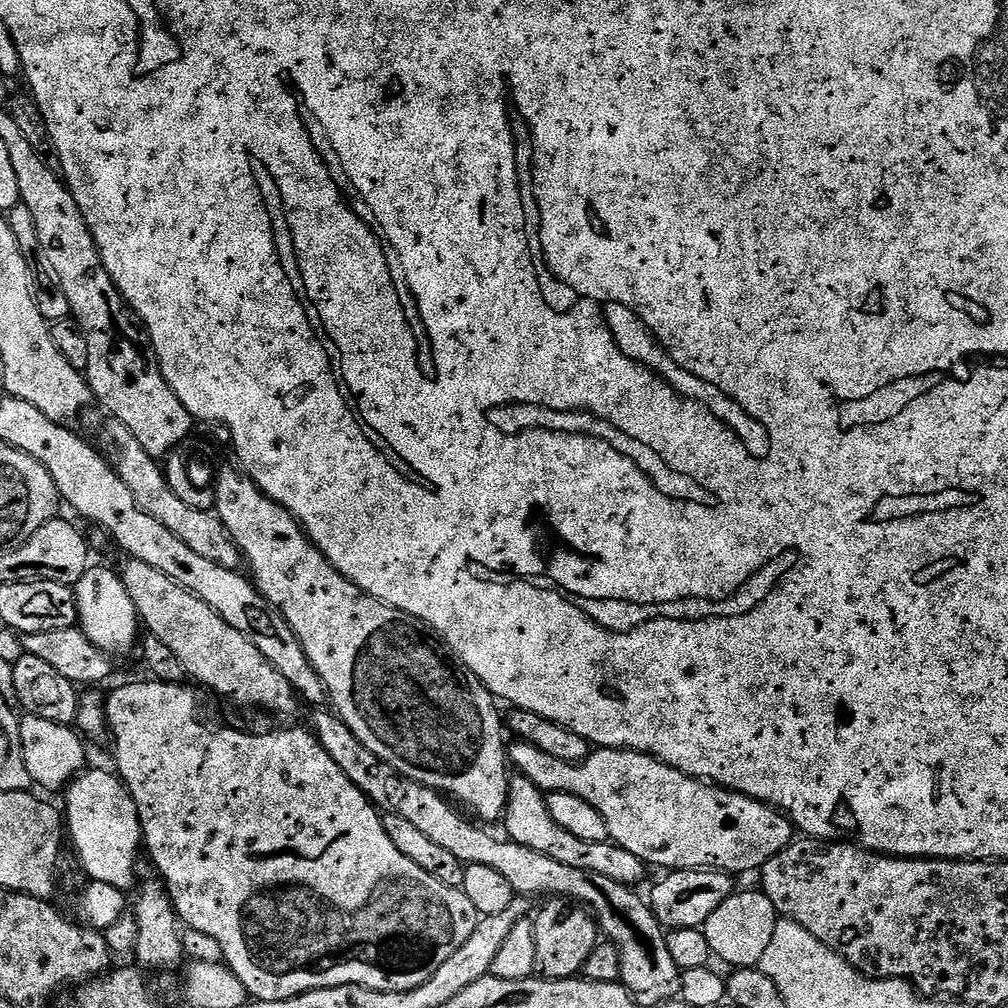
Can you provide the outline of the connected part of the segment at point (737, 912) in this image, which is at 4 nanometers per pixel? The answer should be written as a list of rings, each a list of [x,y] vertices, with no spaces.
[[[737,891],[710,918],[704,923],[703,931],[706,934],[706,942],[710,942],[710,950],[718,961],[725,960],[732,964],[733,969],[757,967],[766,954],[766,946],[770,946],[770,938],[774,938],[776,921],[778,919],[770,898],[766,898],[763,891],[740,892]]]

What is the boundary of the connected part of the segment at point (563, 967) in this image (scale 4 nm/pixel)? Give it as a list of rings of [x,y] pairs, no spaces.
[[[552,898],[545,904],[548,905],[534,916],[534,950],[539,975],[545,980],[579,977],[584,971],[586,958],[590,958],[598,943],[596,917],[587,908],[573,906],[564,898]]]

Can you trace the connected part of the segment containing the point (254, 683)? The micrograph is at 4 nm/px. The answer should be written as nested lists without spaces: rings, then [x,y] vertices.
[[[131,558],[123,562],[118,575],[126,586],[126,594],[130,594],[130,602],[134,602],[139,623],[143,627],[145,624],[150,635],[169,648],[170,654],[182,662],[185,673],[197,680],[197,685],[205,684],[210,691],[248,708],[265,708],[280,716],[288,716],[295,710],[296,691],[246,634],[238,634],[234,626],[222,622],[220,615],[210,610],[202,598],[162,574],[162,570],[154,570],[154,566]]]

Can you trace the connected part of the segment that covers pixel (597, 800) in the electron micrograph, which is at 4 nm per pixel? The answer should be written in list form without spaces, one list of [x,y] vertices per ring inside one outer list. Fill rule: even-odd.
[[[517,739],[512,743],[509,743],[506,748],[508,763],[519,775],[530,778],[530,782],[534,782],[534,786],[538,786],[541,792],[545,794],[549,792],[565,792],[566,794],[574,794],[574,798],[582,798],[582,802],[590,802],[590,806],[594,806],[594,810],[598,810],[598,814],[602,814],[602,822],[606,822],[609,841],[619,846],[619,848],[630,850],[630,854],[642,858],[645,865],[652,866],[652,864],[657,864],[658,867],[664,868],[660,870],[706,868],[729,874],[752,871],[752,873],[755,873],[763,868],[767,860],[774,858],[774,854],[778,854],[783,848],[787,848],[789,844],[793,843],[794,835],[792,836],[792,832],[794,833],[794,825],[783,812],[779,812],[776,808],[771,808],[769,804],[763,804],[761,800],[744,796],[740,792],[732,792],[729,788],[722,788],[702,780],[693,780],[684,772],[674,770],[669,764],[664,764],[661,760],[656,760],[653,756],[648,756],[644,752],[625,752],[623,748],[596,748],[589,751],[586,759],[573,762],[563,760],[562,758],[554,758],[554,754],[546,754],[546,750],[538,750],[538,746],[527,744],[522,739]]]

